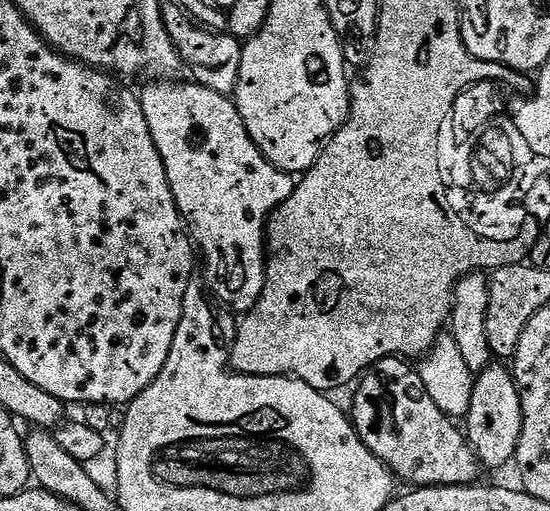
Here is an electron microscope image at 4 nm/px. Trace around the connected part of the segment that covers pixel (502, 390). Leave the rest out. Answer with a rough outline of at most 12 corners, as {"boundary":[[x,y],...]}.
{"boundary":[[510,368],[476,376],[465,436],[484,470],[515,460],[521,395]]}

